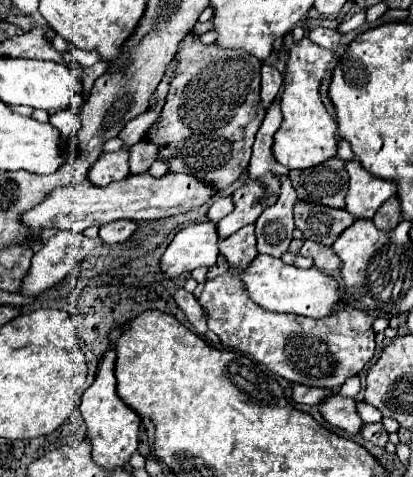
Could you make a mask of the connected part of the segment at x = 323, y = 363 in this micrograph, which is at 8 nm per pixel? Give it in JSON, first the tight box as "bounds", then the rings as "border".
{"bounds":[199,226,375,392],"border":[[[245,226],[229,238],[221,240],[219,250],[235,272],[207,280],[199,296],[199,304],[207,312],[209,330],[213,330],[221,338],[223,346],[253,354],[255,360],[289,382],[329,388],[333,392],[337,392],[349,376],[359,374],[365,364],[371,362],[375,354],[375,316],[371,312],[343,306],[339,312],[335,312],[335,316],[329,316],[327,320],[311,320],[295,314],[269,312],[255,304],[249,298],[247,290],[241,290],[239,274],[257,256],[255,226]]]}

